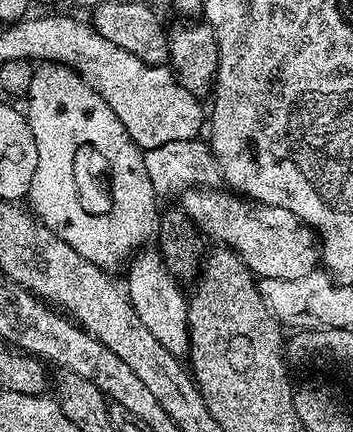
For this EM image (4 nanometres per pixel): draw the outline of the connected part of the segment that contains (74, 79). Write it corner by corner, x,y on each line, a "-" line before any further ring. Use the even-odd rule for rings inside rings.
45,62
34,67
31,86
27,93
28,100
27,119
31,126
31,134
35,138
35,150
37,151
35,178
31,178
27,197
27,204
30,204
28,207
31,209
32,215
47,230
51,230
63,242
67,242
67,246
71,246
71,250
75,250
75,254
87,258
87,262
91,262
95,267
114,270
113,268
119,267
121,263
122,267
142,245
149,242
144,242
144,240
149,240
152,236
154,239
159,228
159,207
157,208
159,200
151,186
151,178
147,178
143,149
127,134
127,130
119,122
119,118
115,118
115,110
111,110
111,106
107,106
107,102
103,102
103,98
99,98
99,94
95,94
95,90
91,90
91,86
87,86
87,82
83,82
81,75
74,68
67,67
66,64
-
81,142
93,142
95,148
101,150
107,160
115,156
115,160
113,160
115,172
117,172
115,180
119,178
117,180
119,192
115,190
115,194
121,194
121,196
125,194
123,186
127,186
127,184
123,178
127,172
127,178
129,178
127,182
131,182
131,202
115,202
115,208
107,208
101,212
85,210
85,206
81,206
81,202
75,198
79,194
73,190
73,182
69,184
69,180
65,180
65,178
69,178
67,170
71,166
73,152

